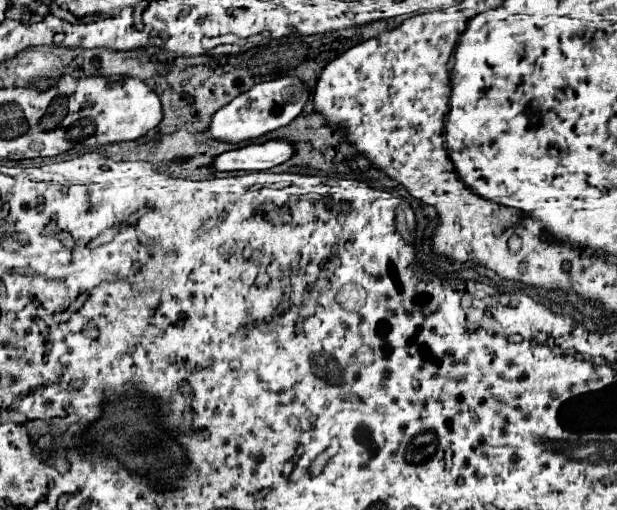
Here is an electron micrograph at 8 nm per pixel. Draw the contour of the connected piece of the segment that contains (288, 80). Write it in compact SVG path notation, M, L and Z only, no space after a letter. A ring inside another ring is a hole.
M280 77L280 79L268 81L268 83L254 85L250 91L238 95L232 103L222 107L212 117L208 133L214 139L228 141L228 143L240 143L246 139L260 137L264 133L270 133L270 131L294 121L302 113L308 97L310 97L310 91L304 85L304 81L298 77Z

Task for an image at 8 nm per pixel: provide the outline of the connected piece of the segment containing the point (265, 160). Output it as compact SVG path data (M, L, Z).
M274 139L266 143L244 145L234 151L226 151L216 157L212 169L214 171L266 171L284 161L288 161L296 153L296 147L284 139Z

